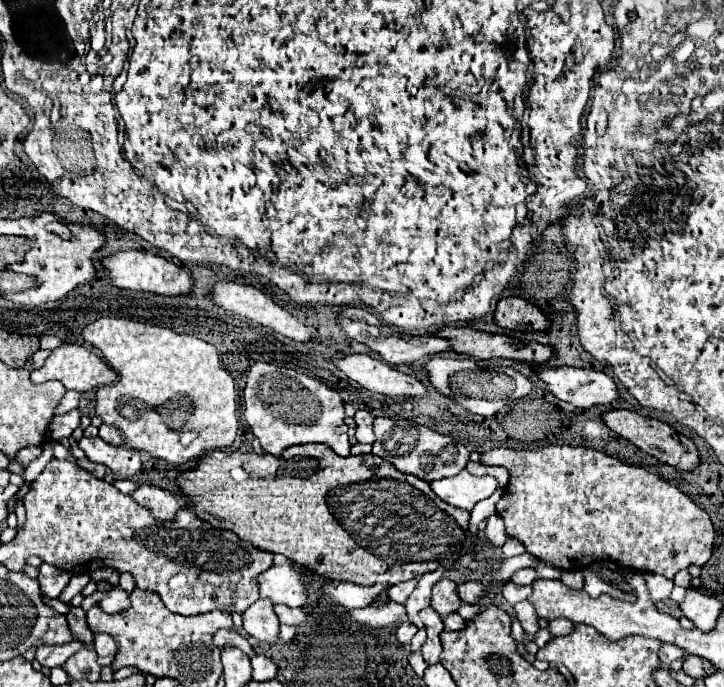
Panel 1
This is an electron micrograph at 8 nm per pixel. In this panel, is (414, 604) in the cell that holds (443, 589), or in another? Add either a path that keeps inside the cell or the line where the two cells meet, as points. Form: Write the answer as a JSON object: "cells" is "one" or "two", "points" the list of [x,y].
{"cells":"two","points":[[430,605],[432,588],[434,587],[434,584],[436,584],[436,582],[438,582],[438,580],[441,580],[443,577]]}

